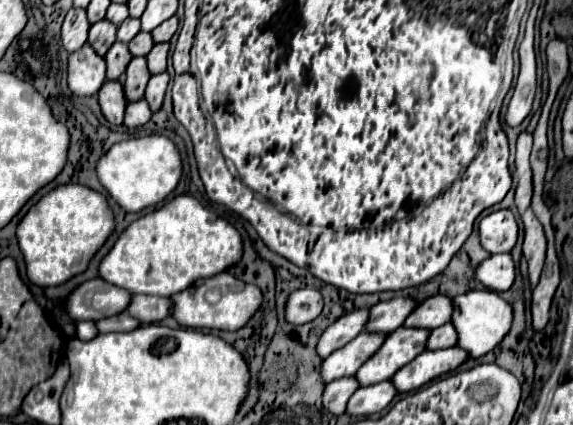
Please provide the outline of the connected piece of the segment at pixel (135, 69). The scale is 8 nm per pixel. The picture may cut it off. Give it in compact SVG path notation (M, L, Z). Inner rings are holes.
M133 57L131 63L129 63L129 67L127 67L125 79L123 79L127 101L139 101L139 99L143 99L149 77L151 77L151 73L147 69L147 59L145 57Z

